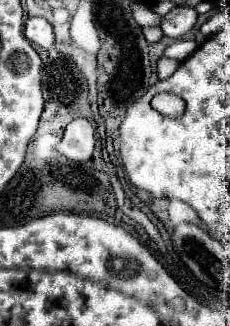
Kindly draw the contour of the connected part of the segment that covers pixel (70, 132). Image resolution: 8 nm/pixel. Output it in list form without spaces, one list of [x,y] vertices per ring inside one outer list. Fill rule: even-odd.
[[[73,119],[57,147],[61,155],[71,161],[87,161],[95,149],[95,129],[87,119]]]

